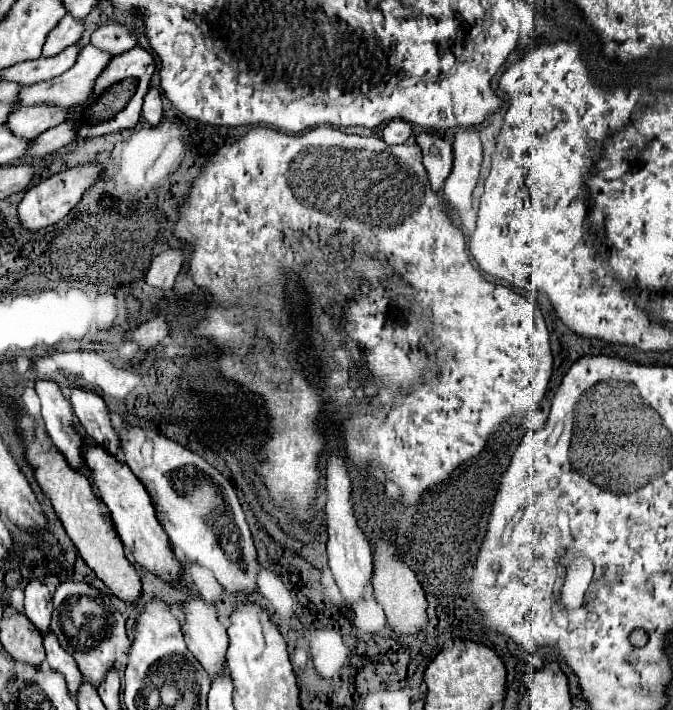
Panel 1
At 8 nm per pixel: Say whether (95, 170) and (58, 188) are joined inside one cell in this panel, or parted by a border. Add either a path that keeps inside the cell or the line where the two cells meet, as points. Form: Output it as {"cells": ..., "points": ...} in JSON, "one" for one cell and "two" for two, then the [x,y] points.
{"cells":"one","points":[[63,193]]}

